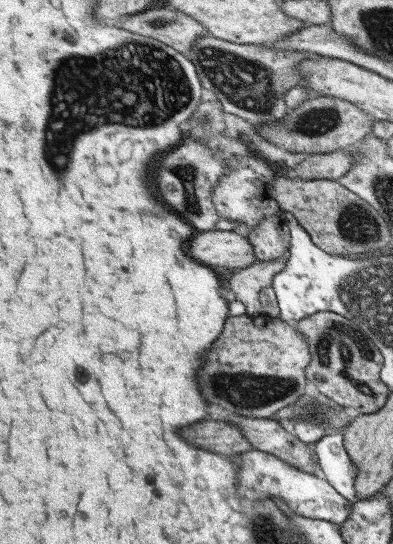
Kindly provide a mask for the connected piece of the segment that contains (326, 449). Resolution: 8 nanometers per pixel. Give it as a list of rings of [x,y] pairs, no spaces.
[[[334,431],[326,433],[311,446],[321,476],[353,504],[358,501],[353,486],[356,464],[348,457],[342,440],[342,432]]]

